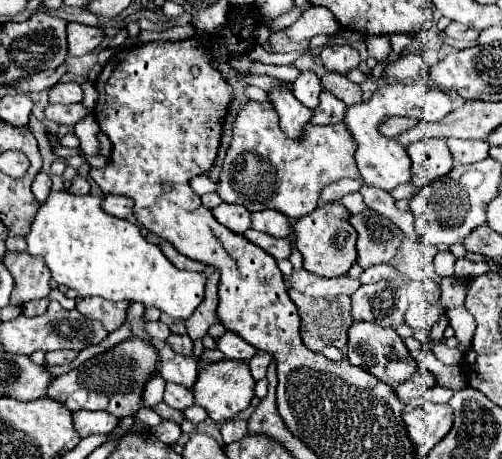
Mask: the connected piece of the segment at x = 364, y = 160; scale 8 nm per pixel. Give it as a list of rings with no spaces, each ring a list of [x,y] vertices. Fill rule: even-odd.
[[[403,83],[383,85],[375,91],[375,95],[369,101],[347,107],[343,121],[347,123],[347,129],[357,143],[355,153],[357,153],[357,167],[361,173],[361,183],[391,191],[397,185],[411,181],[411,159],[405,147],[401,147],[395,139],[381,135],[379,125],[383,121],[387,121],[389,117],[413,117],[413,119],[423,119],[423,121],[439,121],[449,113],[451,113],[451,99],[437,87],[403,85]]]

